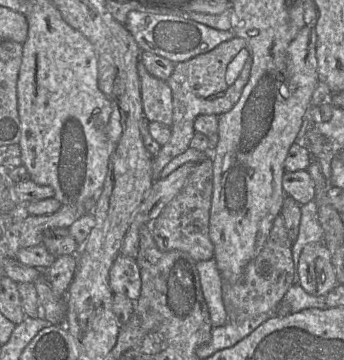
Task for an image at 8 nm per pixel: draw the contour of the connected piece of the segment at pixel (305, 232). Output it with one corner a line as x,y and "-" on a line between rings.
315,201
301,205
301,221
296,241
292,244
292,260
294,266
293,282
299,284
298,262
305,245
323,242
324,232
318,220

